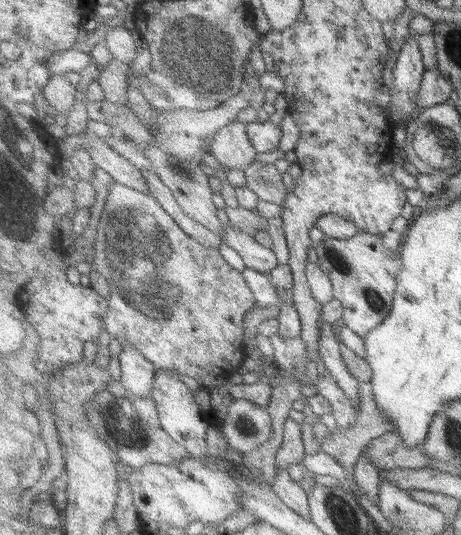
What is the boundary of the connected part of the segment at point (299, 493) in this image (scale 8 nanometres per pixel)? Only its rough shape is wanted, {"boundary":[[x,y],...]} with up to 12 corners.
{"boundary":[[285,468],[272,483],[293,511],[310,519],[308,493]]}

